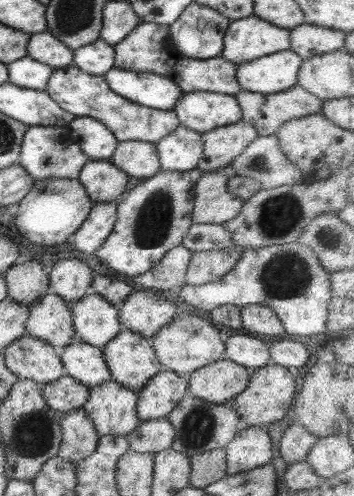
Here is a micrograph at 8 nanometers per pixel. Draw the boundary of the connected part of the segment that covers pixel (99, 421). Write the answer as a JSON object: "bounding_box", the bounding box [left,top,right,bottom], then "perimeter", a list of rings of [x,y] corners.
{"bounding_box":[80,381,141,436],"perimeter":[[[115,381],[88,387],[88,399],[80,406],[92,420],[98,436],[128,435],[141,421],[136,415],[137,392]]]}

